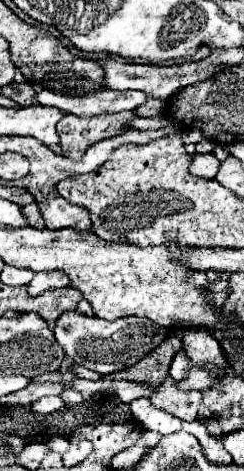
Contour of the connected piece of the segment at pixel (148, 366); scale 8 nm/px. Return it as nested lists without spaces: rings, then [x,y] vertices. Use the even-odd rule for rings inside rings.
[[[168,336],[158,348],[154,348],[154,352],[144,356],[138,364],[106,378],[128,380],[128,382],[148,382],[148,384],[152,384],[152,380],[162,382],[168,376],[170,360],[174,360],[174,352],[178,352],[178,348],[182,348],[182,340],[178,336]]]

